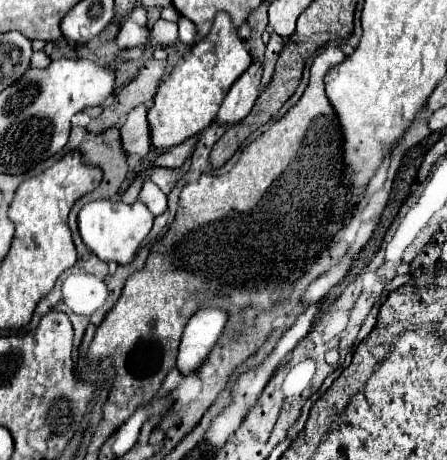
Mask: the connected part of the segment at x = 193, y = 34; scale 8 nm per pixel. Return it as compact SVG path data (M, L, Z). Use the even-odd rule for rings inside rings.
M181 17L179 19L179 39L183 41L183 43L195 43L195 39L197 39L197 31L195 31L195 25L187 19L187 17Z

